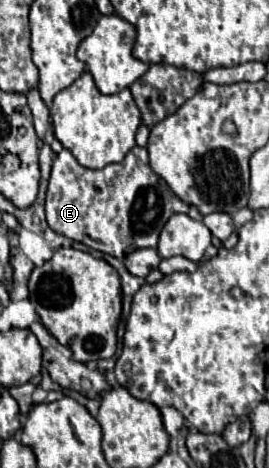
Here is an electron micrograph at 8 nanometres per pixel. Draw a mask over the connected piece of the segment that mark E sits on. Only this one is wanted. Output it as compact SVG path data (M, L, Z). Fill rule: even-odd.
M134 146L122 162L102 170L80 166L72 152L64 148L52 164L46 204L48 226L54 232L120 260L132 250L156 248L166 220L176 212L188 212L188 204L152 172L148 150L142 146Z

